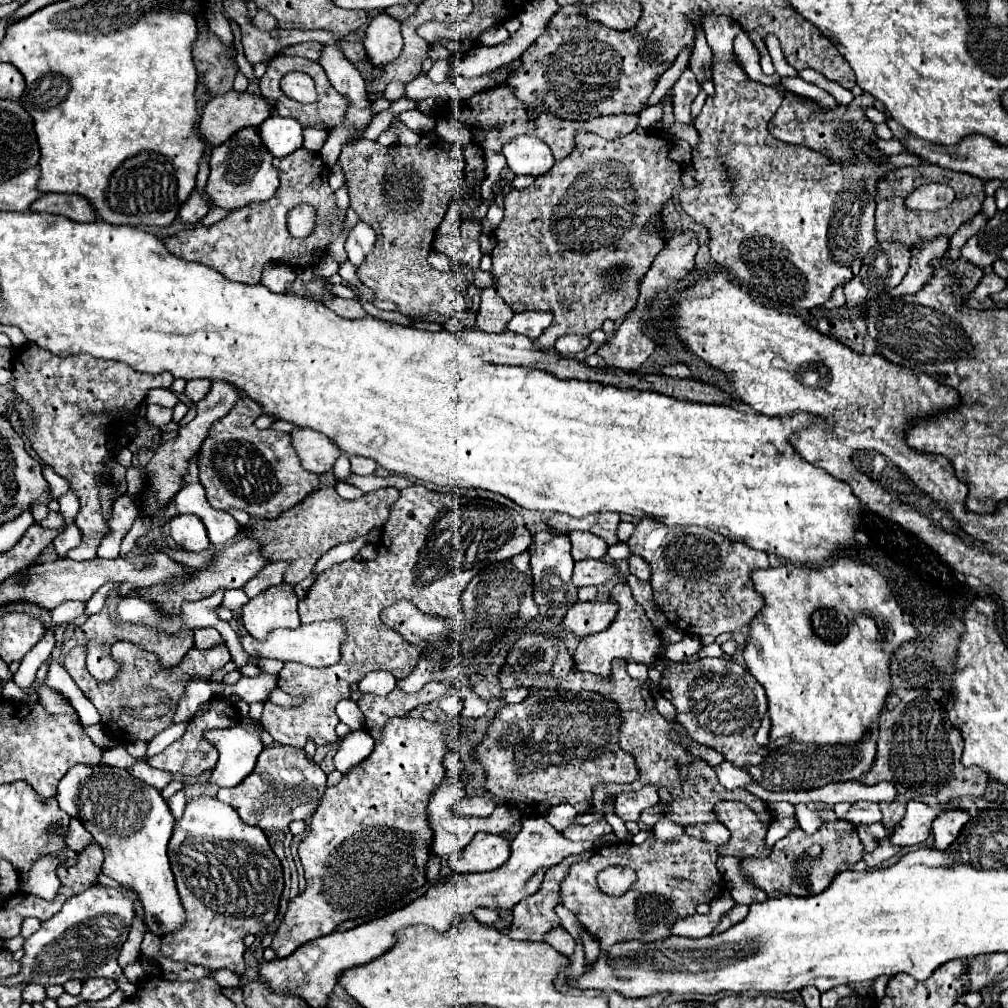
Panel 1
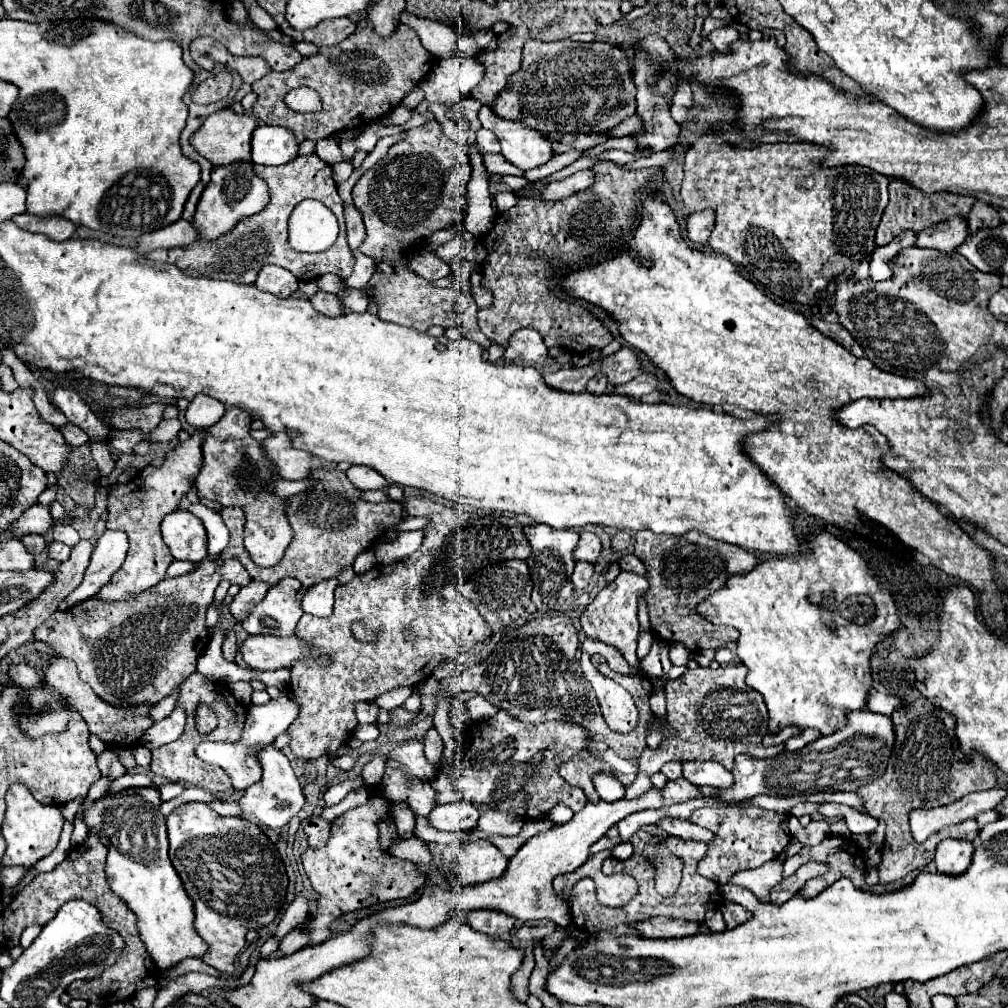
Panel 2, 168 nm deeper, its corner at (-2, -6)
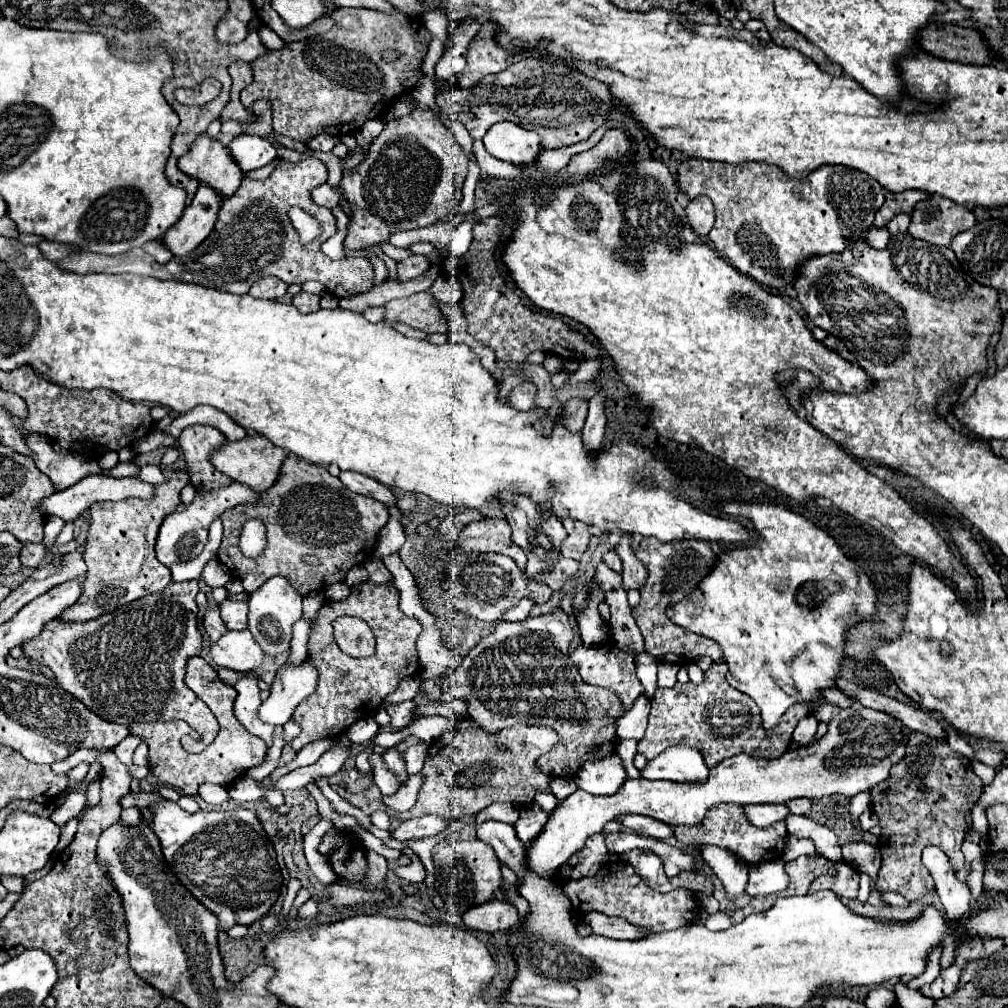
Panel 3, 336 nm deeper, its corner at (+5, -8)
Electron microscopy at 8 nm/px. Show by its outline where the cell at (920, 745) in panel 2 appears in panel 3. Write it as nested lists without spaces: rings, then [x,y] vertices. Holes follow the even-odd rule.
[[[911,732],[905,744],[905,756],[899,760],[881,786],[871,788],[871,810],[879,818],[881,836],[877,848],[881,852],[881,870],[875,886],[881,892],[893,890],[907,900],[917,900],[933,886],[931,874],[925,872],[921,850],[929,844],[939,846],[955,870],[963,868],[963,836],[971,828],[971,806],[981,796],[983,782],[973,772],[971,762],[951,750],[947,738],[933,740],[923,732]]]

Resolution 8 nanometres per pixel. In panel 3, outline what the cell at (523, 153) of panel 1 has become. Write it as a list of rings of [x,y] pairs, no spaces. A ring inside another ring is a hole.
[[[497,122],[483,136],[483,144],[491,156],[511,164],[531,164],[541,152],[537,132],[529,132],[517,124]]]

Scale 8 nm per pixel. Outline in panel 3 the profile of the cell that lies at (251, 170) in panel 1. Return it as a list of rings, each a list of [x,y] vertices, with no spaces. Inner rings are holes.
[[[201,184],[191,206],[185,208],[177,224],[169,228],[169,232],[165,232],[165,236],[161,238],[163,244],[175,256],[193,252],[213,232],[223,200],[225,198],[221,194],[211,190],[207,184]]]

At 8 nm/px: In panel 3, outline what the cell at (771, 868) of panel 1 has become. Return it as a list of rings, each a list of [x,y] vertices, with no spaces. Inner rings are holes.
[[[845,860],[835,864],[835,876],[819,876],[817,880],[813,880],[809,892],[817,892],[817,890],[833,890],[837,896],[847,896],[847,898],[857,898],[857,890],[859,890],[859,872],[857,868],[853,868],[851,864],[847,864]]]

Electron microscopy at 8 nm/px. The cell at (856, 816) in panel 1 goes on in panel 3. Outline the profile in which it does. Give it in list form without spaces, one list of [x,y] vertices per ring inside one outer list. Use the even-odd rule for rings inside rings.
[[[799,798],[799,800],[791,800],[789,804],[789,810],[793,812],[793,814],[809,814],[811,812],[811,802],[807,800],[807,798]]]

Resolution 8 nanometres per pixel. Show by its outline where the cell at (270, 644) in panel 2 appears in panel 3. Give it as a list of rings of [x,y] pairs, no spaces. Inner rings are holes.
[[[247,630],[221,636],[219,642],[211,644],[211,656],[219,666],[235,672],[253,672],[265,660],[265,652],[261,652],[261,646]]]

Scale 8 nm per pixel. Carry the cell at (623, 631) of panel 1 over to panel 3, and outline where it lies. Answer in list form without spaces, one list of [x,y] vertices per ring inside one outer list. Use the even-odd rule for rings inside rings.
[[[605,642],[603,646],[597,646],[597,648],[585,648],[583,644],[571,654],[571,660],[573,664],[577,666],[583,682],[587,684],[597,684],[597,686],[605,686],[613,692],[617,692],[623,700],[623,704],[629,708],[633,704],[633,700],[637,696],[643,694],[643,684],[639,682],[637,674],[635,674],[635,658],[629,656],[629,652],[623,652],[619,650],[615,644],[611,642]]]

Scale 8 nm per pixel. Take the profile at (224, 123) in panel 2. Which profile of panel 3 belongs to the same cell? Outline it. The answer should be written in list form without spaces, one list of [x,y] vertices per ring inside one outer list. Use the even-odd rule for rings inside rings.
[[[205,132],[197,136],[193,148],[179,158],[179,168],[215,188],[223,198],[233,196],[243,178],[237,162],[229,158],[229,148]]]

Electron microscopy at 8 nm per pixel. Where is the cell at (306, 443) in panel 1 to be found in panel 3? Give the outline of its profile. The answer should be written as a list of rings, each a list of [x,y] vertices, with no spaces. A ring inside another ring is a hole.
[[[257,434],[257,436],[245,436],[239,442],[227,442],[217,452],[213,452],[211,462],[217,470],[231,476],[235,482],[243,482],[243,484],[251,486],[257,492],[265,492],[279,478],[281,464],[285,462],[285,458],[287,458],[285,450],[273,446],[265,436]]]

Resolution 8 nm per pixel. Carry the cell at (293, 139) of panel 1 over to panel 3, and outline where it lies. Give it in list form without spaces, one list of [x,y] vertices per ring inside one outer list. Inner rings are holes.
[[[249,134],[235,136],[233,142],[229,144],[229,152],[243,172],[263,168],[277,158],[275,148],[267,140]]]

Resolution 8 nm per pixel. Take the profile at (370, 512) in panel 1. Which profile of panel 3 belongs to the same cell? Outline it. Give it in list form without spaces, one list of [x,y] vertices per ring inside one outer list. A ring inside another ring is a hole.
[[[289,456],[283,462],[279,480],[263,494],[263,500],[259,504],[255,504],[255,506],[239,504],[231,510],[225,510],[219,518],[223,520],[225,532],[223,532],[223,542],[221,542],[217,556],[241,580],[247,594],[255,592],[261,584],[265,584],[273,576],[283,576],[293,584],[293,588],[299,594],[309,594],[309,592],[321,592],[323,586],[331,586],[333,582],[345,580],[345,574],[357,564],[357,554],[359,554],[359,564],[371,556],[375,542],[377,542],[377,534],[389,520],[389,508],[377,500],[349,492],[347,488],[343,488],[339,478],[335,478],[327,472],[325,466],[309,464],[305,460]],[[249,518],[261,518],[267,526],[267,548],[257,560],[249,560],[245,556],[241,556],[241,552],[237,548],[237,542],[239,542],[237,538],[241,534],[241,528],[243,528],[245,520],[249,520]],[[307,554],[319,558],[319,564],[307,564],[303,560],[303,556],[307,556]]]

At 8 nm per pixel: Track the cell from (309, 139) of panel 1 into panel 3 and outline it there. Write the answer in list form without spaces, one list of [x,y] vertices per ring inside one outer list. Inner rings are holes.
[[[277,158],[275,162],[271,162],[263,168],[245,172],[244,176],[247,176],[248,178],[254,180],[265,180],[265,178],[268,178],[270,176],[271,172],[275,169],[275,166],[277,166],[279,162],[281,162],[281,158]]]

